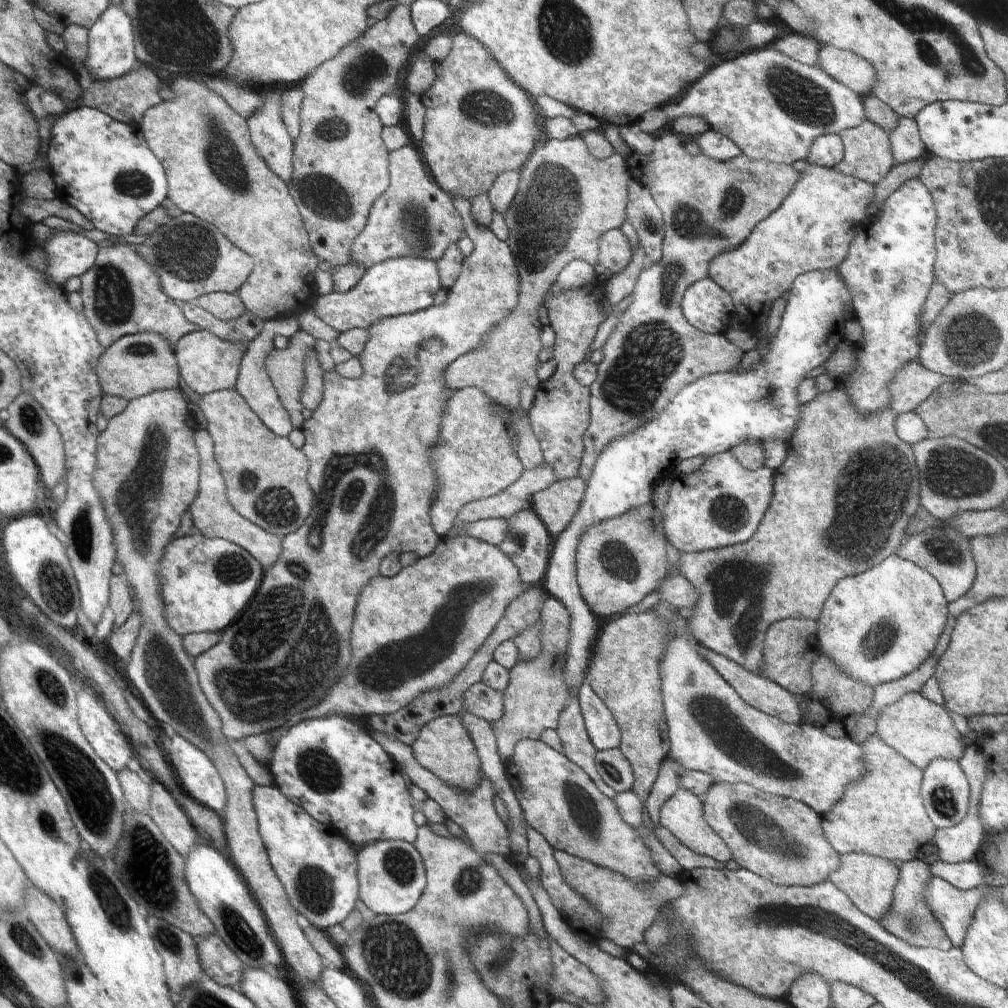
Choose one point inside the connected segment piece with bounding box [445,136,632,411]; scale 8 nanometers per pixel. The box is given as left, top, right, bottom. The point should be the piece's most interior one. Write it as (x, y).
(566, 199)

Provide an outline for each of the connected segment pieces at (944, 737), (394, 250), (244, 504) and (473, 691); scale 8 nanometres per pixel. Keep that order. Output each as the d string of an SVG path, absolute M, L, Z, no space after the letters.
M909 692L901 696L898 702L885 707L877 720L877 735L921 771L928 768L933 760L958 761L965 753L961 734L949 712L944 706L934 704L920 693Z
M416 144L404 145L402 148L389 151L389 187L370 207L366 226L352 243L350 264L359 264L366 269L391 258L409 256L437 261L450 244L458 242L466 235L462 217L453 203L454 198L430 178L424 165L425 161Z
M236 389L202 395L199 413L207 420L215 457L221 468L229 503L246 520L281 539L300 528L312 508L314 492L308 484L308 457L288 437L274 434Z
M482 681L473 684L463 694L464 711L491 723L503 714L503 692L494 691Z

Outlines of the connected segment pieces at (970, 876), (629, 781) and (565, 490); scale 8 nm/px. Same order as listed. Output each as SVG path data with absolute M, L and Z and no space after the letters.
M938 860L932 863L929 869L933 875L943 878L960 890L985 886L984 875L986 868L976 861L947 863L944 860Z
M619 748L596 751L594 762L602 780L617 793L633 788L636 777L632 765Z
M580 477L564 479L552 483L531 498L533 510L554 539L568 528L578 512L585 485L585 480Z

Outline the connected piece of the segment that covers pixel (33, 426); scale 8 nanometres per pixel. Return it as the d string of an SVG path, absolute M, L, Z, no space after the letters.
M20 393L8 406L8 422L6 422L6 428L12 430L12 436L16 437L24 446L28 449L30 456L34 459L36 466L39 468L39 478L40 483L43 485L45 490L48 492L52 490L54 486L60 482L60 480L65 478L67 473L67 468L65 467L65 450L62 435L58 430L58 427L50 420L48 414L41 407L40 404L36 402L29 394Z

